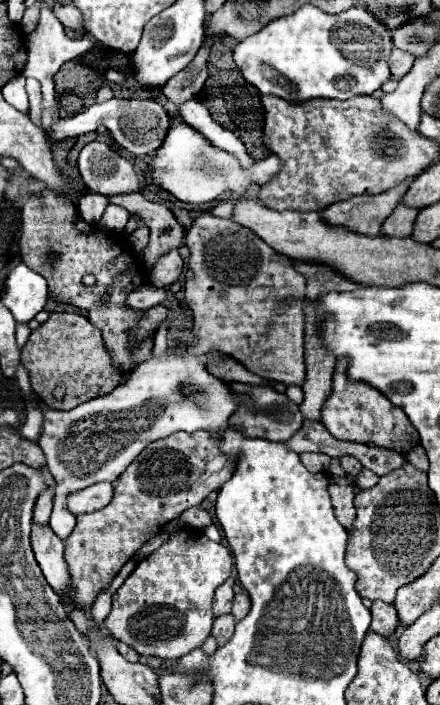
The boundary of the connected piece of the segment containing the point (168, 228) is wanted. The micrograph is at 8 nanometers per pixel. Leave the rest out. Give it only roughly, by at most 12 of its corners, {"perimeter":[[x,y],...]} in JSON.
{"perimeter":[[140,192],[108,196],[150,228],[148,270],[182,244],[184,230],[164,204]]}

